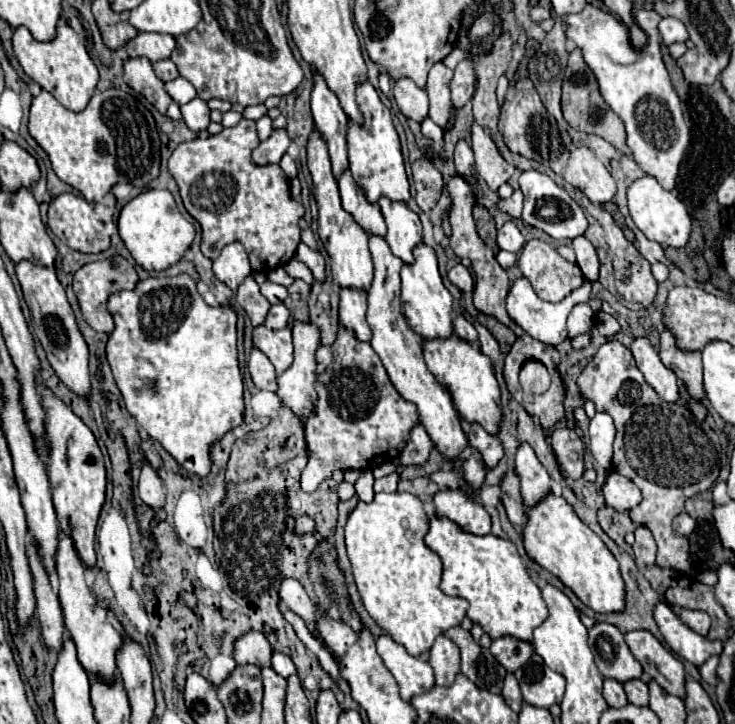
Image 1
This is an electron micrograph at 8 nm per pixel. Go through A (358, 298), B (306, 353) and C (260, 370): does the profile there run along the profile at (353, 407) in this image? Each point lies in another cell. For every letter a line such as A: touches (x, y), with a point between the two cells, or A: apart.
A: touches (353, 334)
B: touches (316, 400)
C: apart

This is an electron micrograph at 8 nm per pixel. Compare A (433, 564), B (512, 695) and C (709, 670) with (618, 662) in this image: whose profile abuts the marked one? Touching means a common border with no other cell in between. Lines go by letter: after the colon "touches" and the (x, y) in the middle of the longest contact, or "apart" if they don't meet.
A: apart
B: apart
C: apart

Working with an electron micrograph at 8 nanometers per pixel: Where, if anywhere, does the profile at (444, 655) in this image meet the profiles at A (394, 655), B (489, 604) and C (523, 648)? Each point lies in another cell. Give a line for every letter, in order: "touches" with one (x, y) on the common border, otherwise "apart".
A: touches (433, 672)
B: apart
C: apart

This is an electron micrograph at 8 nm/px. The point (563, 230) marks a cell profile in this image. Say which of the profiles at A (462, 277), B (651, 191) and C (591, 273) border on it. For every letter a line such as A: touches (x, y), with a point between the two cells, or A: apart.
A: apart
B: apart
C: touches (575, 237)

